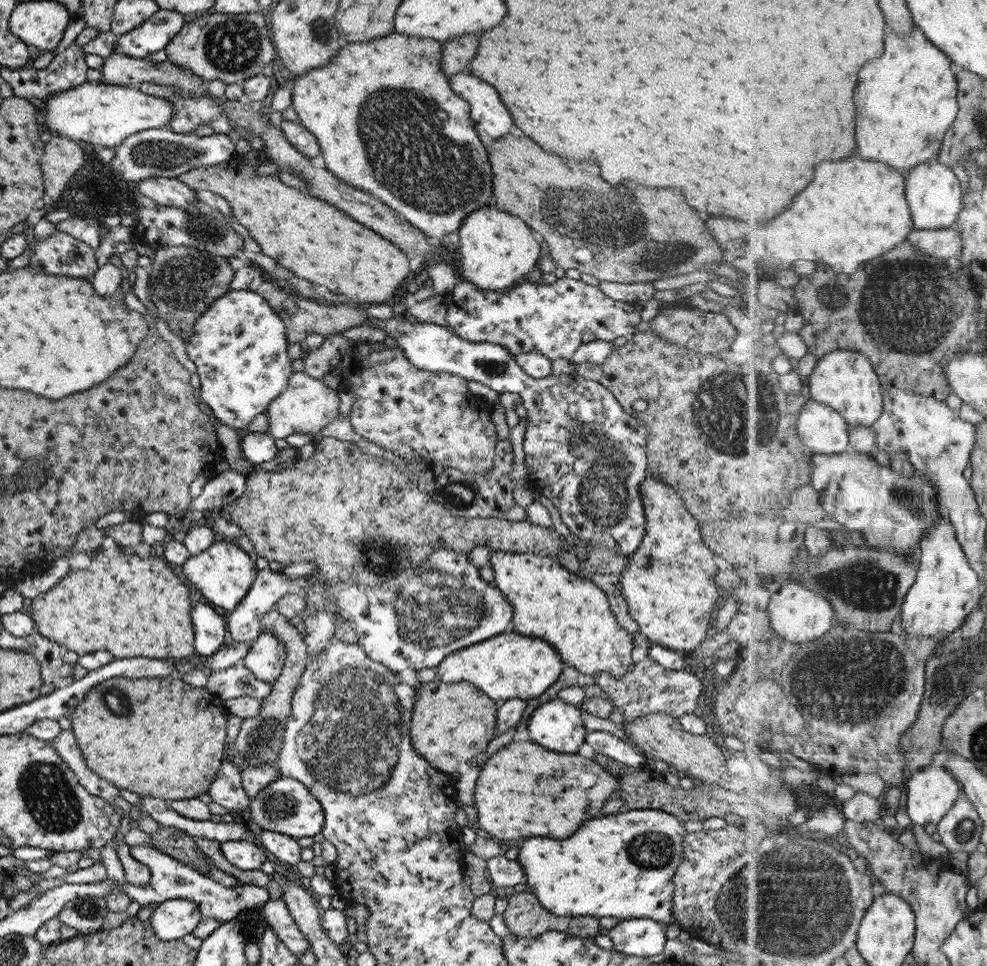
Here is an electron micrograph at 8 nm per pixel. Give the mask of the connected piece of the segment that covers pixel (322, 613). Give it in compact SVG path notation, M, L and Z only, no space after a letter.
M316 610L304 619L304 644L308 656L316 656L324 652L328 646L328 640L333 636L335 620L332 612L328 610Z

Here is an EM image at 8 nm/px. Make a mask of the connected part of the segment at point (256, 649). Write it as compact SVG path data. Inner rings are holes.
M261 630L250 642L243 657L243 666L257 679L272 683L284 665L286 650L273 634Z

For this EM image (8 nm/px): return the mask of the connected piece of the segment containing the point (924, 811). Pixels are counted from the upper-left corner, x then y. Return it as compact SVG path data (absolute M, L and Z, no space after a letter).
M927 765L915 776L908 779L906 784L906 808L913 825L938 825L943 817L954 807L955 801L963 795L962 784L949 772L944 765Z

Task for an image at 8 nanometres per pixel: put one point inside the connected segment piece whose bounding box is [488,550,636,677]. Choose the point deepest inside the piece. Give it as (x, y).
(548, 602)

